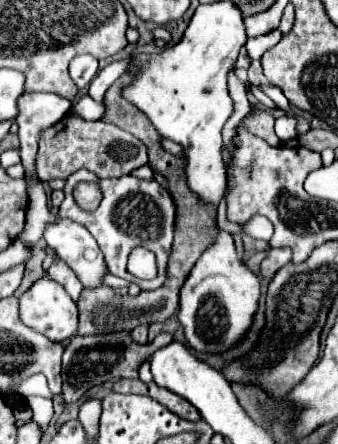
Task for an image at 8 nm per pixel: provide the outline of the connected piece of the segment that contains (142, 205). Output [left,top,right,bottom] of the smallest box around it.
[58,170,174,290]

